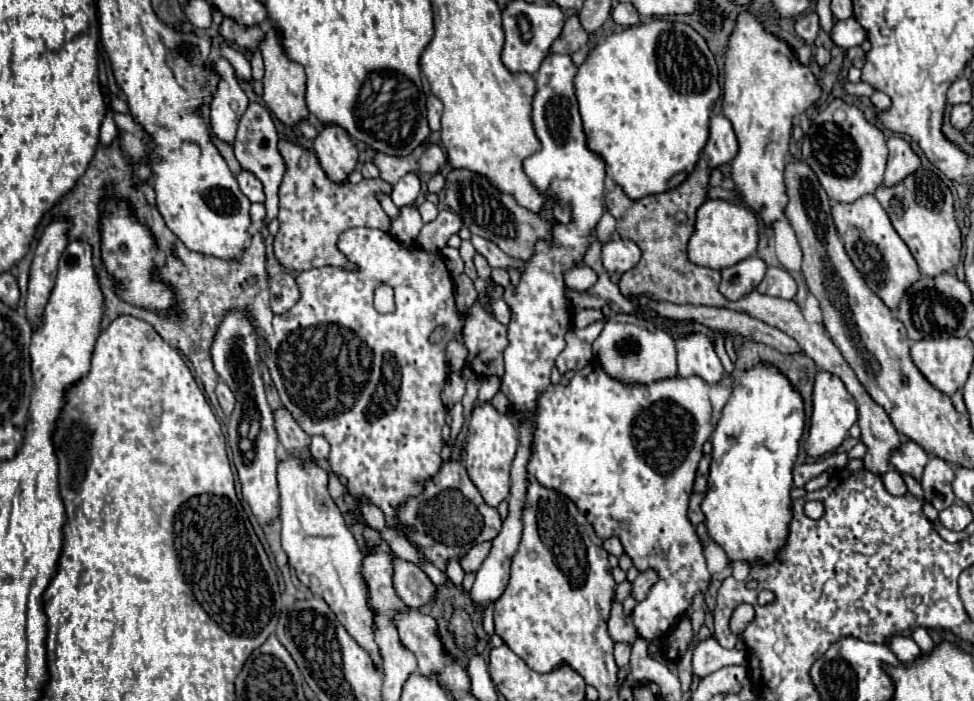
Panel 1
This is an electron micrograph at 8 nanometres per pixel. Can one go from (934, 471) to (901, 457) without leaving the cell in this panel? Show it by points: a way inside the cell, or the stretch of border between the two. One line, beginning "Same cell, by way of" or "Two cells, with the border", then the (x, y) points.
Two cells, with the border (920, 481), (922, 471), (925, 469), (926, 463), (929, 461), (930, 457)

